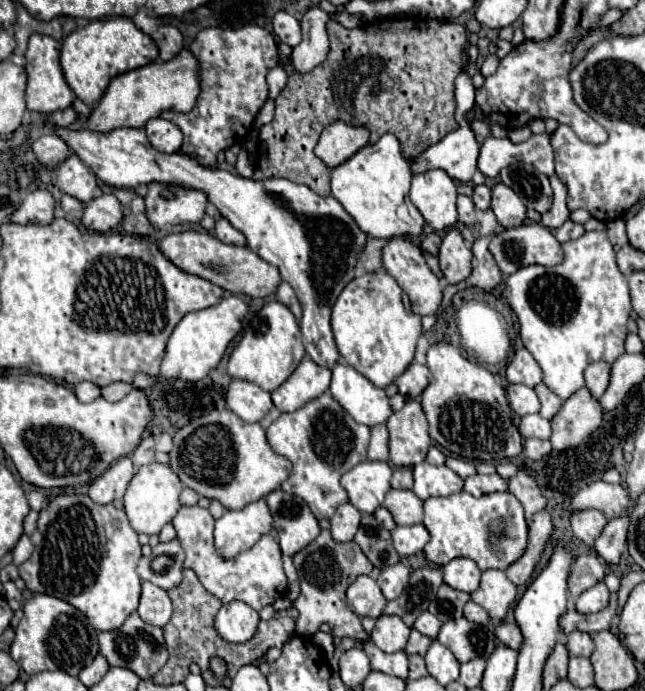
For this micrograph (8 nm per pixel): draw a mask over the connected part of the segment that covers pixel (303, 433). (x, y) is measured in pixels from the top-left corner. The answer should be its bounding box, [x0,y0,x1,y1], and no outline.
[267,392,369,520]

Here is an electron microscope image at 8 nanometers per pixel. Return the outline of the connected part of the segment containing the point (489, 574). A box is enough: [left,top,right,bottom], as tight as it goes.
[471,570,517,622]

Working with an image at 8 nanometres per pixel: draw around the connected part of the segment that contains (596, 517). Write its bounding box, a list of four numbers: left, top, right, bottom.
[571,510,607,548]

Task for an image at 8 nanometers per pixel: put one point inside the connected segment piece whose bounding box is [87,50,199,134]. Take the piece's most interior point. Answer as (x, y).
(132, 98)

